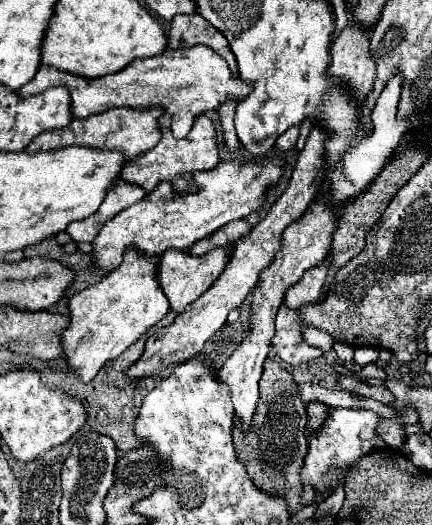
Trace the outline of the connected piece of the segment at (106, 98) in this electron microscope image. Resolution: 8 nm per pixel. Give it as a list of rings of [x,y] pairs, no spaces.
[[[194,45],[188,49],[166,49],[162,55],[156,57],[144,57],[136,59],[132,65],[128,65],[124,71],[114,75],[104,75],[98,79],[84,79],[76,77],[72,73],[58,71],[54,67],[42,65],[36,73],[36,77],[18,89],[18,95],[38,95],[46,91],[48,87],[66,87],[72,97],[72,113],[74,117],[90,117],[104,113],[112,107],[152,107],[162,105],[166,113],[170,113],[172,119],[172,133],[176,137],[186,137],[192,129],[192,123],[196,117],[200,117],[206,111],[218,111],[224,101],[242,101],[250,91],[250,83],[242,83],[238,75],[232,75],[228,63],[214,53],[212,49],[204,45]]]

